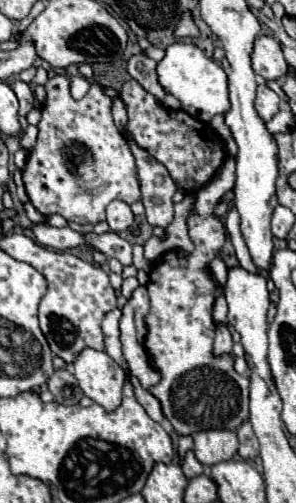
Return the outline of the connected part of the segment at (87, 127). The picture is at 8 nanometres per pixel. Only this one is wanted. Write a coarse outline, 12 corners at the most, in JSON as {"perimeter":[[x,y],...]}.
{"perimeter":[[46,81],[22,169],[42,215],[96,225],[140,201],[98,81]]}

